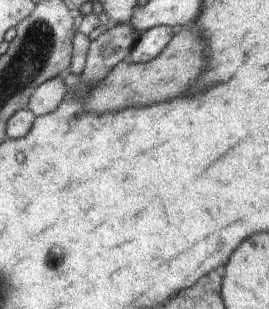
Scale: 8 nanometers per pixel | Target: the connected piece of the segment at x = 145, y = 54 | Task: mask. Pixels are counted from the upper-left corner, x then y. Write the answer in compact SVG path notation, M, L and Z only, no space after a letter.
M158 25L142 31L130 51L130 62L145 63L155 59L166 50L168 43L174 38L172 27Z

